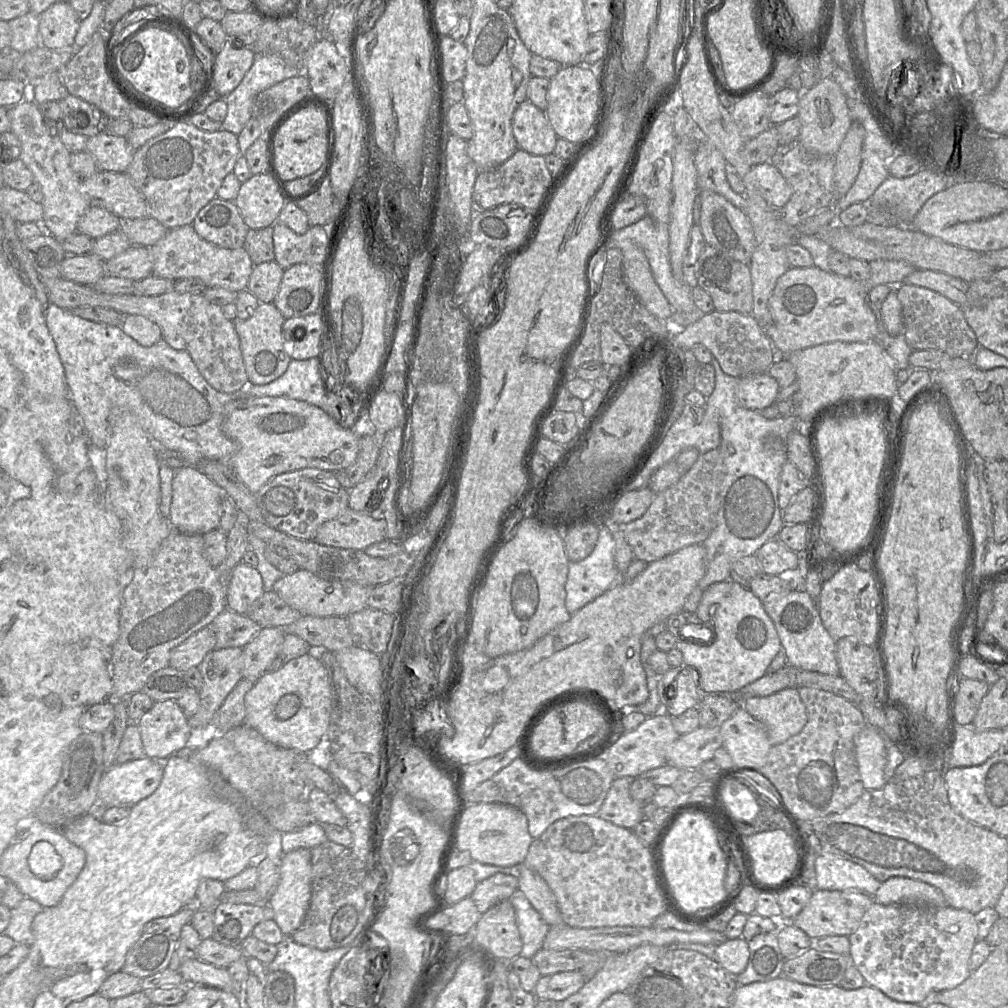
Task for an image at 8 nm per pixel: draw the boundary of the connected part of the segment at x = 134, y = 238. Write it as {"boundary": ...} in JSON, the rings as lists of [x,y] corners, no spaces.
{"boundary":[[[152,217],[140,219],[120,218],[119,231],[126,235],[132,245],[151,247],[162,239],[168,230]]]}

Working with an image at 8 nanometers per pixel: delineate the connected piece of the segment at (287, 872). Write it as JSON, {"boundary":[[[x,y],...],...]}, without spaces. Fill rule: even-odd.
{"boundary":[[[298,848],[281,858],[280,879],[268,899],[273,910],[273,920],[286,937],[290,937],[303,923],[311,899],[311,855],[310,849]]]}

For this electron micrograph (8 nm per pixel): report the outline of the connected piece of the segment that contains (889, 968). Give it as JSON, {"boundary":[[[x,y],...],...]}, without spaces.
{"boundary":[[[873,901],[869,909],[862,917],[857,930],[848,936],[850,942],[849,956],[851,957],[851,964],[854,964],[855,967],[859,970],[867,985],[879,989],[886,996],[898,1002],[926,1004],[927,998],[930,994],[953,989],[970,976],[971,971],[969,970],[969,959],[972,953],[972,949],[978,941],[977,932],[978,928],[974,914],[966,910],[956,909],[950,906],[932,908],[914,904],[882,905]]]}

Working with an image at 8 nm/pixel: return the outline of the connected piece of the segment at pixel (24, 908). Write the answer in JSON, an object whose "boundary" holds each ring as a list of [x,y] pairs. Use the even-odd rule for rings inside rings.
{"boundary":[[[24,897],[21,902],[11,909],[9,925],[3,934],[16,943],[28,943],[32,935],[32,922],[44,907],[37,901]]]}

